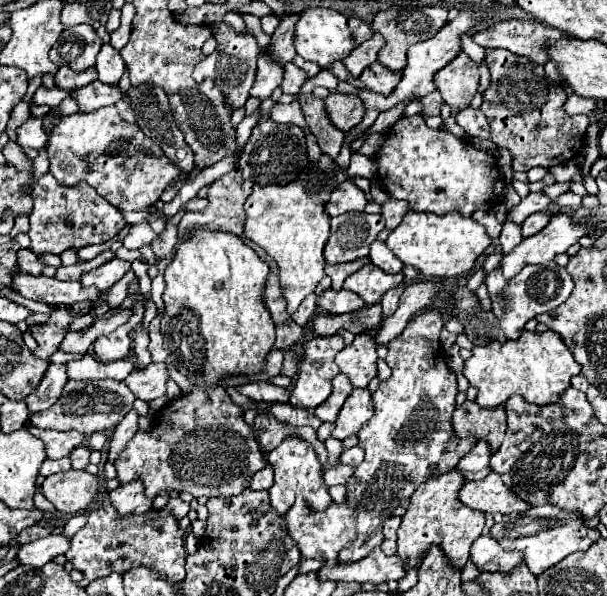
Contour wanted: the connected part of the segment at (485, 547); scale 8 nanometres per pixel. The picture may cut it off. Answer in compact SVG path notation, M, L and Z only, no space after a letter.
M481 535L471 545L471 561L479 571L497 571L497 573L511 573L523 559L517 551L509 553L503 551L501 545L491 535Z

